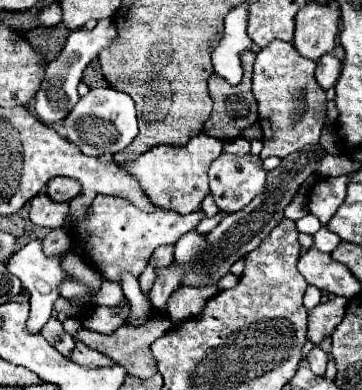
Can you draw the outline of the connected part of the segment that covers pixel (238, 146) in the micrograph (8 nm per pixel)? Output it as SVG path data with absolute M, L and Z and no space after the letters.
M233 138L233 140L227 140L223 144L223 152L229 152L229 154L249 154L249 140L245 138Z

